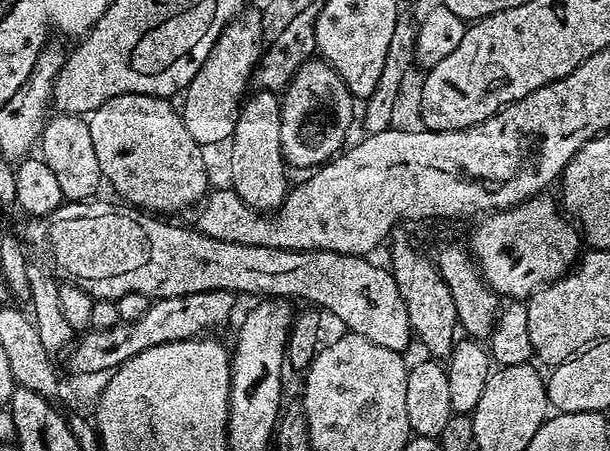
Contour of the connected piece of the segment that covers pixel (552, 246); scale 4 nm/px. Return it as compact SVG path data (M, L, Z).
M535 196L518 206L487 213L468 241L482 278L506 300L526 300L550 285L579 261L584 242L577 225L547 196Z

